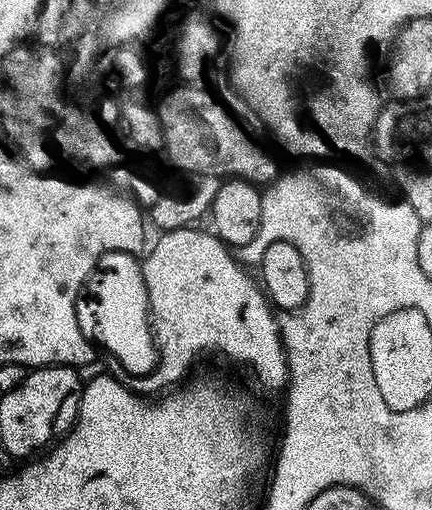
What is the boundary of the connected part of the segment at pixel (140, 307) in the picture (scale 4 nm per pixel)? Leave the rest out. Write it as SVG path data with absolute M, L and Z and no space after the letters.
M109 251L94 262L78 291L76 301L76 321L80 331L91 343L101 345L112 353L121 367L138 379L148 376L158 365L158 345L154 339L146 280L139 258L126 251Z

